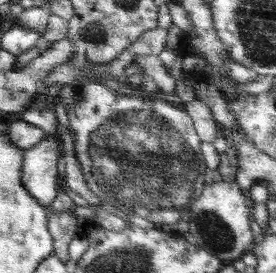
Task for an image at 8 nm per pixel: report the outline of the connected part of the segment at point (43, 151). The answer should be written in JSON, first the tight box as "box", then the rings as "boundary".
{"box":[22,136,62,207],"boundary":[[[47,136],[41,142],[35,144],[24,152],[22,164],[22,185],[26,191],[41,205],[48,207],[57,197],[57,160],[61,152],[62,139],[60,136]]]}

